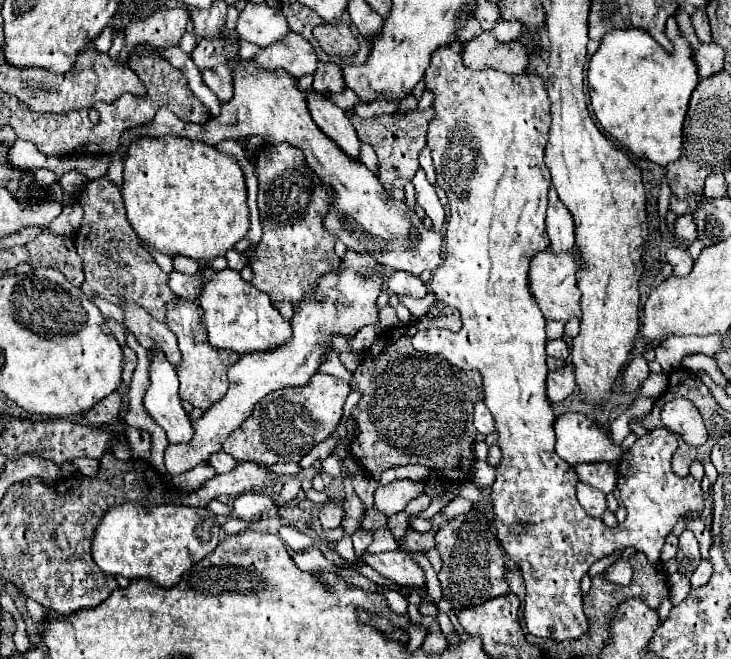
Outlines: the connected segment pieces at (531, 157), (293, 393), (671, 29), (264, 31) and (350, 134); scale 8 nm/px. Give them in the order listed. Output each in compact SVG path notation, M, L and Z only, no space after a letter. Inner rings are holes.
M469 18L461 38L451 46L443 46L431 58L425 74L427 88L435 94L435 118L429 122L427 146L437 170L437 182L445 190L451 206L451 216L445 228L445 258L433 274L431 290L437 300L449 302L461 312L463 330L451 332L430 328L413 336L413 348L425 354L439 354L461 370L479 370L485 388L485 404L495 418L497 446L501 448L501 464L497 466L495 482L489 488L489 502L493 506L493 522L497 540L505 554L521 568L527 596L525 596L525 626L529 634L551 640L575 640L587 632L587 618L581 608L581 578L589 566L609 554L635 548L645 552L651 562L659 560L661 546L673 530L681 514L703 512L703 490L693 476L679 478L671 470L671 456L677 450L677 436L665 428L653 428L621 456L617 464L617 489L627 518L617 528L607 528L601 518L589 516L575 498L577 474L573 466L555 454L555 414L545 394L547 366L545 366L545 318L533 296L529 294L529 262L535 254L547 250L545 210L547 190L551 186L549 170L545 166L545 146L549 140L551 112L549 96L543 80L533 74L501 74L497 70L465 70L461 66L461 42L481 34L475 18Z
M319 372L311 378L309 386L277 390L269 394L269 398L263 398L255 406L251 418L247 418L241 428L223 442L223 452L239 462L299 462L315 444L335 432L349 392L351 388L347 382Z
M673 18L667 20L665 32L673 42L671 52L641 28L607 32L599 50L591 56L587 72L591 106L603 130L635 156L659 166L667 166L681 154L683 120L691 92L699 82L693 50Z
M247 4L237 20L237 34L241 40L247 40L257 46L269 46L271 42L281 40L289 32L283 12L273 10L263 4Z
M313 90L307 92L307 104L315 124L325 132L325 136L331 138L349 158L359 160L361 142L345 112L331 100L327 100L327 96L315 94Z

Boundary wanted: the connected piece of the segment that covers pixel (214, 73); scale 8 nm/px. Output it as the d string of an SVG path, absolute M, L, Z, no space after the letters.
M221 64L217 68L211 68L211 70L203 70L201 72L203 76L203 84L209 86L219 102L229 102L231 96L233 96L233 70L227 66L227 64Z

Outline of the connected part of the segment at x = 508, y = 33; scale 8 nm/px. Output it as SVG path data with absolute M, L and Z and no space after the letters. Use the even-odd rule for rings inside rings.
M499 20L499 24L493 28L493 34L495 34L499 40L515 40L517 36L521 36L521 24L519 24L519 22Z

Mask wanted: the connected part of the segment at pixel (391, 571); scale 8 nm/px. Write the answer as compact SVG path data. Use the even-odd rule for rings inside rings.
M395 550L395 552L381 552L381 554L365 554L363 562L369 564L375 572L379 572L383 578L405 586L425 586L425 572L423 568L405 552L405 550Z

